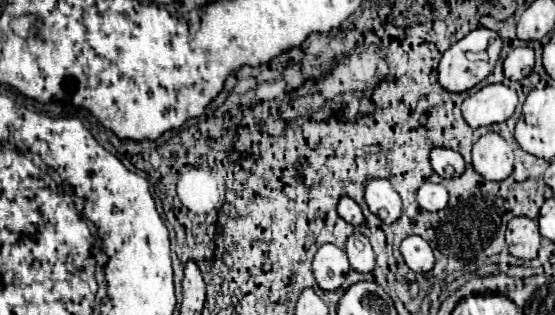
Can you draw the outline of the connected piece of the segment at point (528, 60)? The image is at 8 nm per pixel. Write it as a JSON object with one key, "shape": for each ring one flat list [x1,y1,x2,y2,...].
{"shape":[[528,46,512,50,504,60,504,76,508,80,522,80,534,68,534,50]]}

